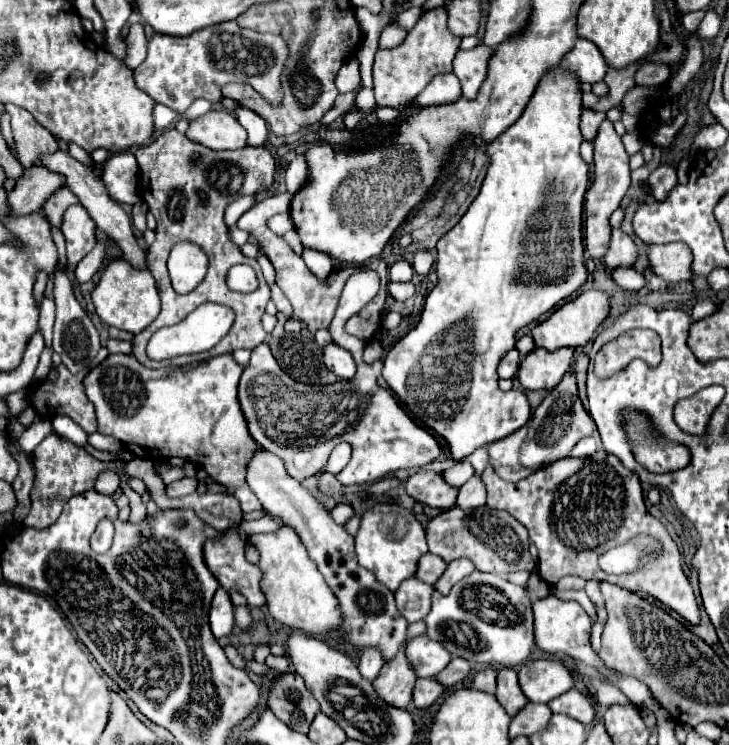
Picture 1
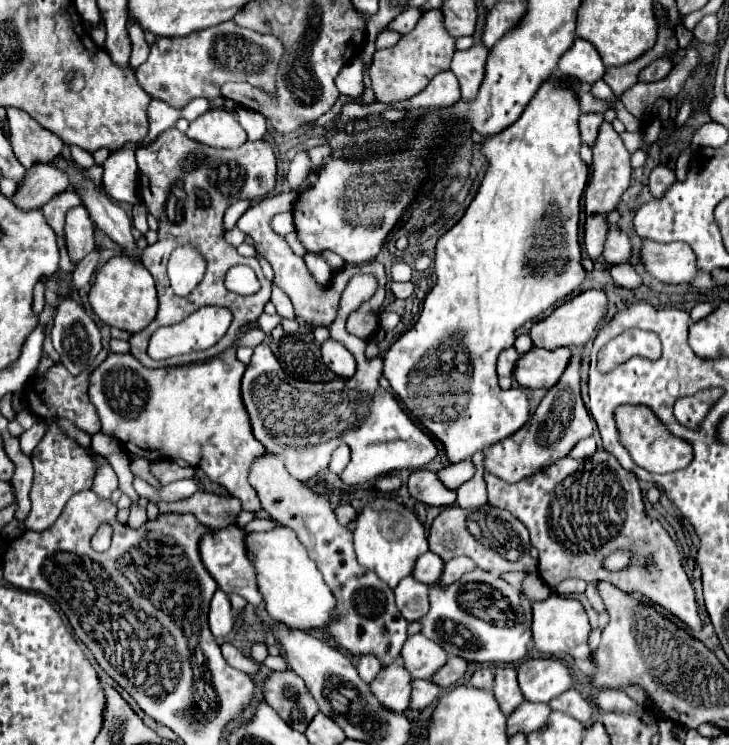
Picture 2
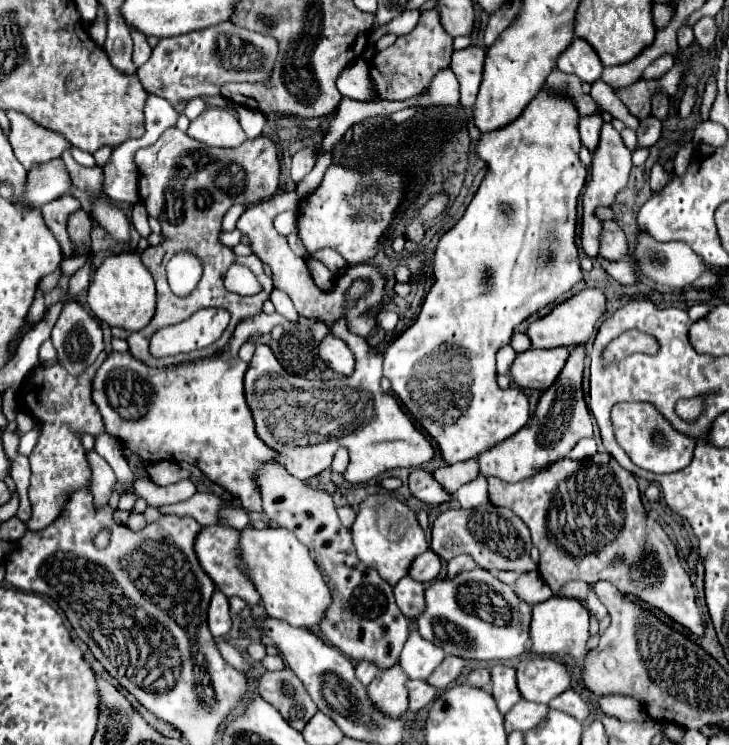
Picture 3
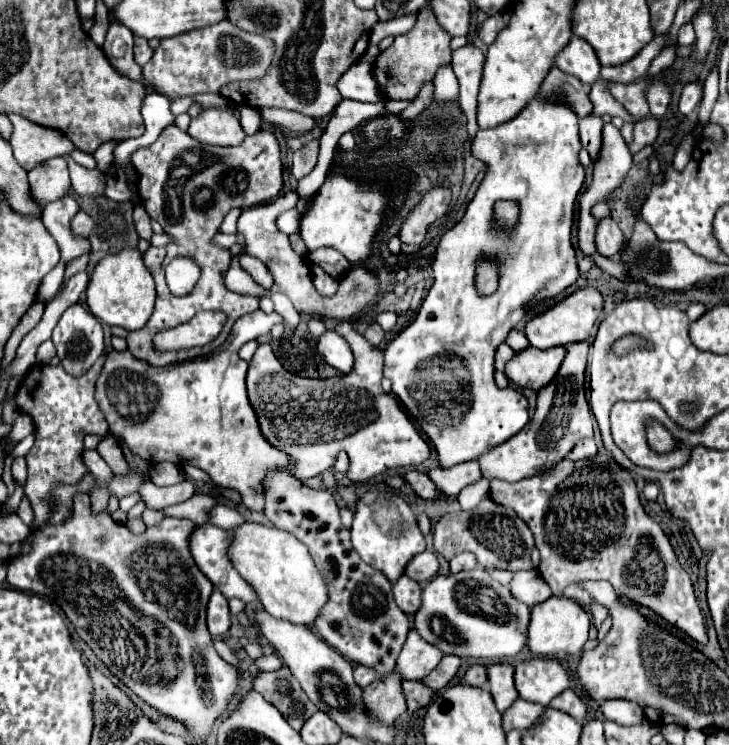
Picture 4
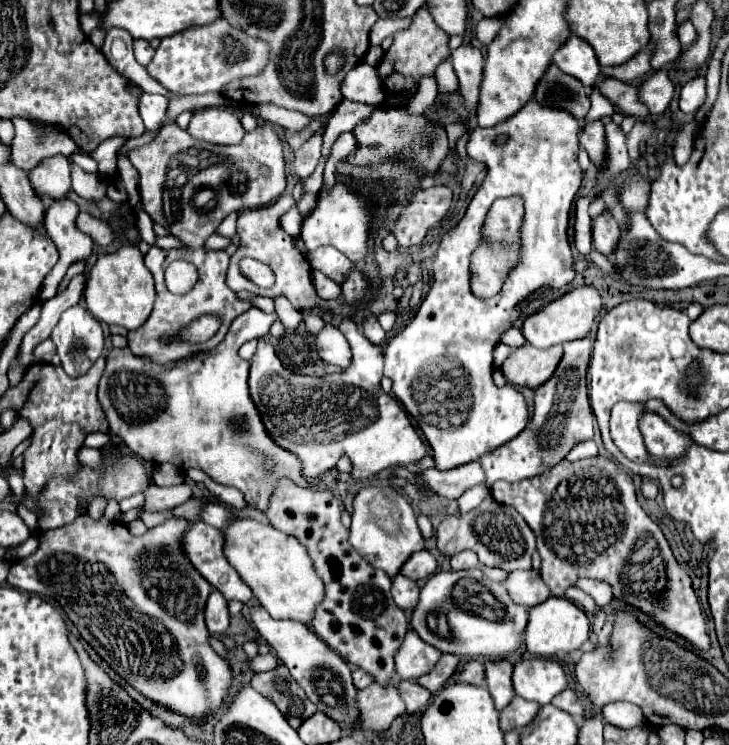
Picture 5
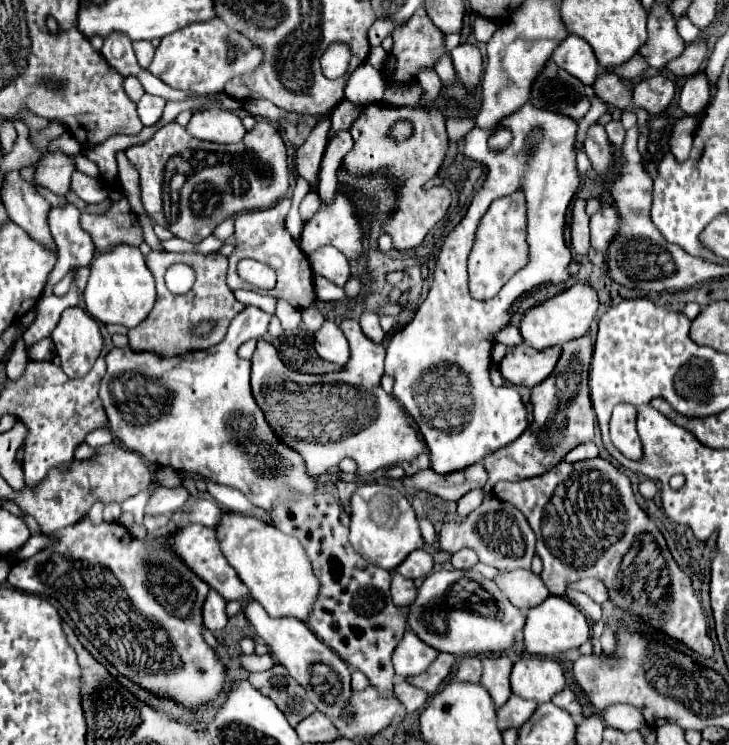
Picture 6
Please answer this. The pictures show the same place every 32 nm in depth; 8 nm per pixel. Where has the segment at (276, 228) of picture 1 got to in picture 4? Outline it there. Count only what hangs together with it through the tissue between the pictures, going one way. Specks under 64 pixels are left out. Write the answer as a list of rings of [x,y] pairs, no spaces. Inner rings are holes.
[[[294,208],[294,210],[288,210],[278,216],[276,228],[284,234],[294,234],[294,232],[298,232],[298,222],[300,222],[300,212]]]

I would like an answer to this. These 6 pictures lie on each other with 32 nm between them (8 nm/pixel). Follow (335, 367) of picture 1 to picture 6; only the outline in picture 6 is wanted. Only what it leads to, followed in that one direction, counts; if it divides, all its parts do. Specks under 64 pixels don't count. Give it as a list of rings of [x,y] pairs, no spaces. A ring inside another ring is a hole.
[[[324,322],[324,326],[314,334],[314,348],[322,360],[346,366],[350,358],[348,340],[334,322]]]

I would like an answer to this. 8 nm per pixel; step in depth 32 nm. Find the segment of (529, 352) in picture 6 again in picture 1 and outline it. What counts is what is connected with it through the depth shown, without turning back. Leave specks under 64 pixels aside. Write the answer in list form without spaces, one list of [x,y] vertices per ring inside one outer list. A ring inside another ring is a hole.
[[[536,348],[522,360],[518,380],[528,390],[552,390],[574,364],[574,356],[574,348],[558,348],[554,352]]]

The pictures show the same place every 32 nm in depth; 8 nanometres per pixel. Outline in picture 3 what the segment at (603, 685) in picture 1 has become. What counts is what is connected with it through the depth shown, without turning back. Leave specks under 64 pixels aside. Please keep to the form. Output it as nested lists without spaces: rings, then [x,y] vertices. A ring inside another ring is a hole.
[[[604,694],[598,698],[598,706],[604,714],[618,716],[622,720],[642,720],[644,708],[638,700],[624,696],[624,694]]]

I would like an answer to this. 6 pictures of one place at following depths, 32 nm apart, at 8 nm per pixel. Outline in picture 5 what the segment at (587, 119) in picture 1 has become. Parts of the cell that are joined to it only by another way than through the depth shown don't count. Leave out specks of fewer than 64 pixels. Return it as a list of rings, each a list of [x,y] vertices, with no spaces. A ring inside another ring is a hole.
[[[584,120],[582,122],[582,128],[580,128],[582,136],[580,136],[580,146],[586,148],[590,160],[594,166],[600,166],[604,162],[604,150],[606,150],[606,142],[604,142],[604,126],[600,120],[594,120],[594,122],[588,122]]]

